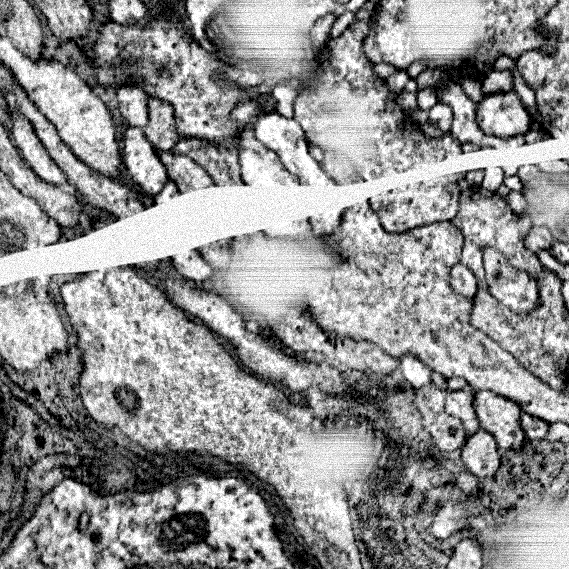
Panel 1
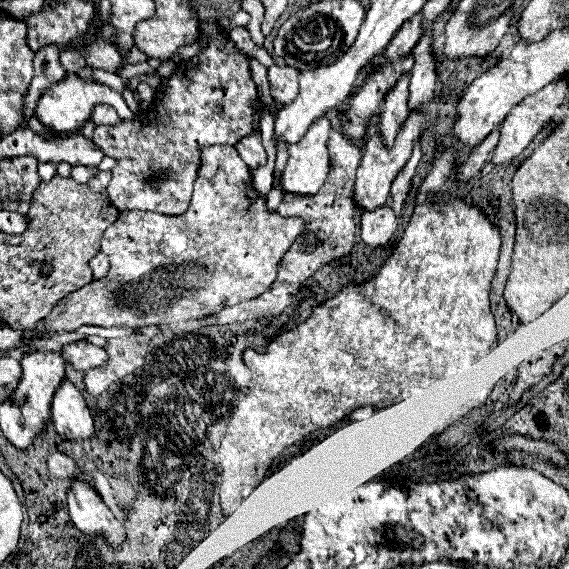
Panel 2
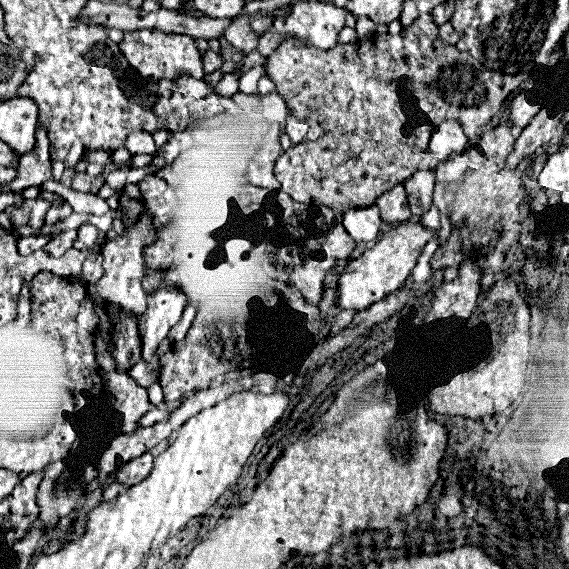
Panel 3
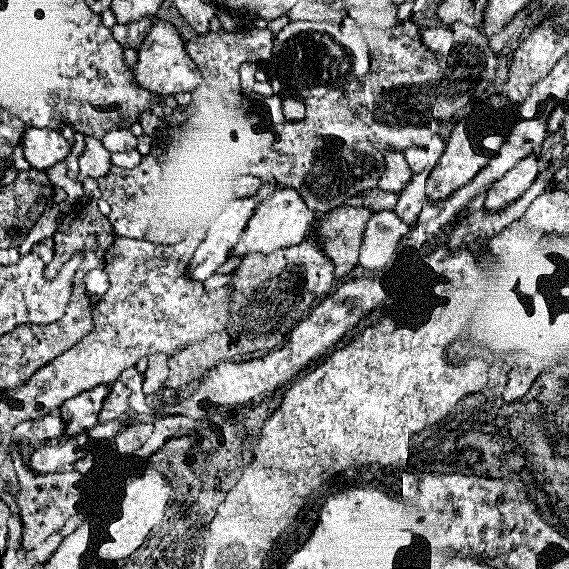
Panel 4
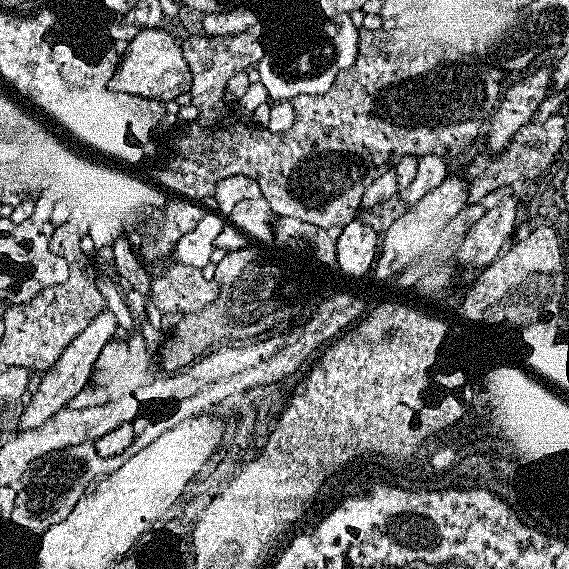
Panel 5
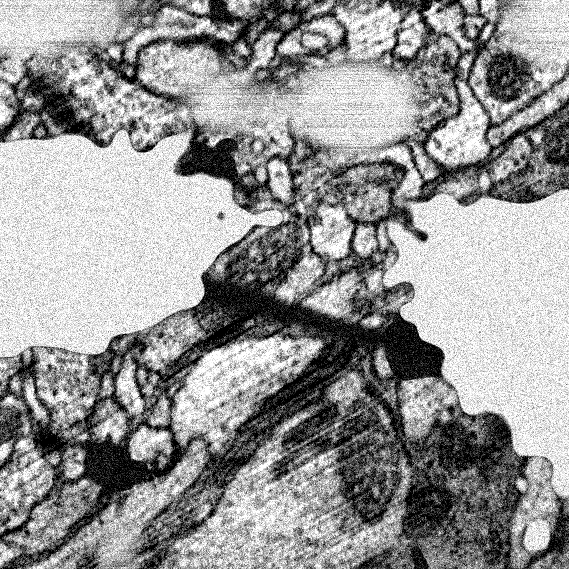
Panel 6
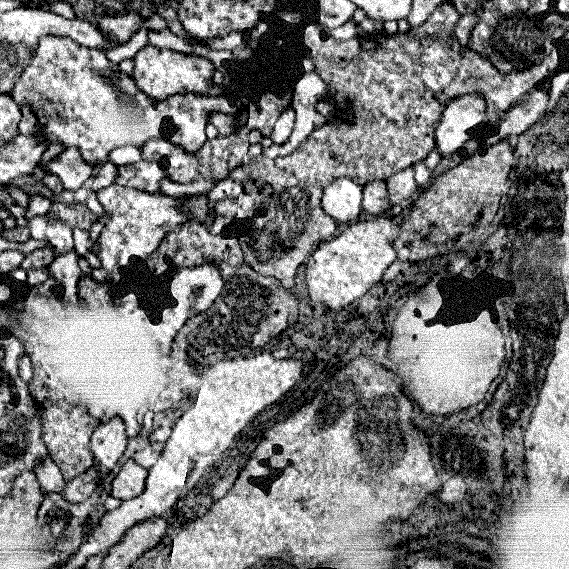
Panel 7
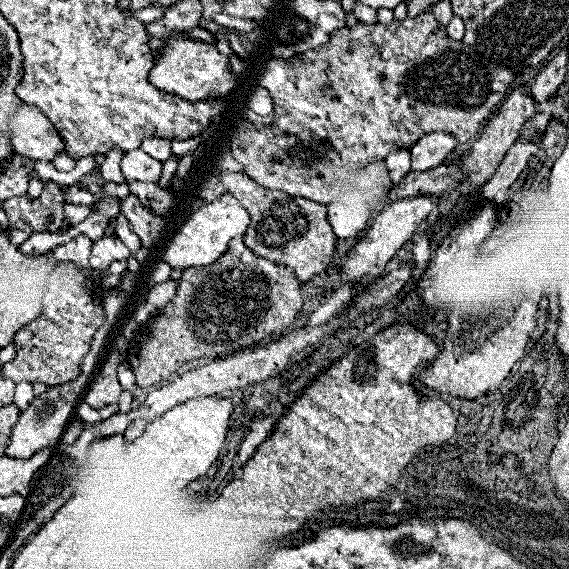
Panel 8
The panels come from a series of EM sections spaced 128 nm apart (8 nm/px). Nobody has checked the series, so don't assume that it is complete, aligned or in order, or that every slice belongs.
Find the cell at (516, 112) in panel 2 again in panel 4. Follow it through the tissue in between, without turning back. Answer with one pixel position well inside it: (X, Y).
(513, 184)

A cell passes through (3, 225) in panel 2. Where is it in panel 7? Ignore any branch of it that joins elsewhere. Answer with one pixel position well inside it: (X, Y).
(42, 258)

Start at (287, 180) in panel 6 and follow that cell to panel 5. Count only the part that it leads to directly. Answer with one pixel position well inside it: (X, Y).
(281, 116)

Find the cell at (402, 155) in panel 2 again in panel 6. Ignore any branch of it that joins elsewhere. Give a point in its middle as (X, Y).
(257, 283)

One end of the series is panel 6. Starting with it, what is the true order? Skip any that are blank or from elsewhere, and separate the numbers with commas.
6, 7, 3, 8, 5, 4, 1, 2

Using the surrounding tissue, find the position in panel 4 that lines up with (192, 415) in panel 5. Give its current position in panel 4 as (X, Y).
(185, 440)

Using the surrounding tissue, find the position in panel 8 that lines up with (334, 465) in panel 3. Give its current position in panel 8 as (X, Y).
(314, 458)

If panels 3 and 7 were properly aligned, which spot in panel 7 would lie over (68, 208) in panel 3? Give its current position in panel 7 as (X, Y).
(54, 220)

